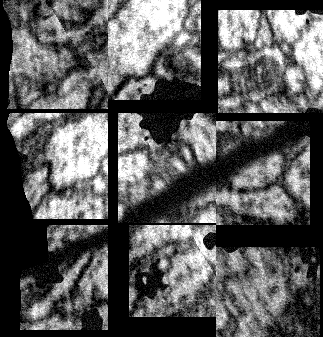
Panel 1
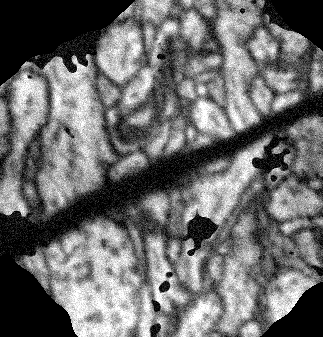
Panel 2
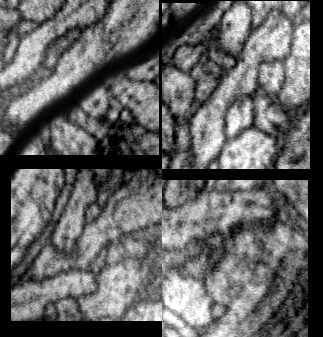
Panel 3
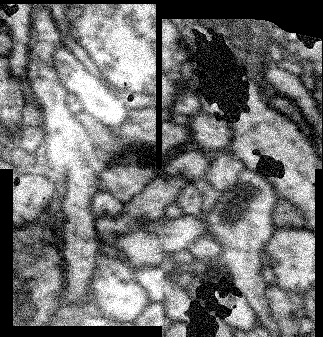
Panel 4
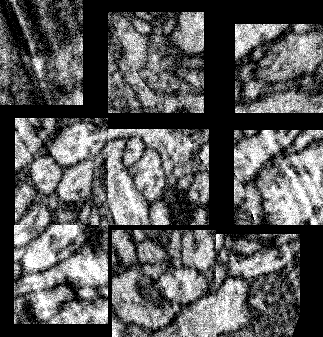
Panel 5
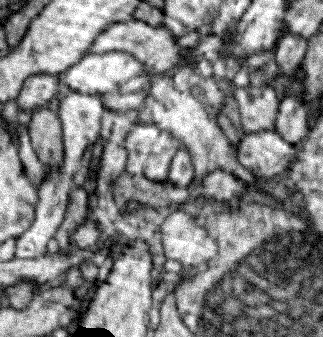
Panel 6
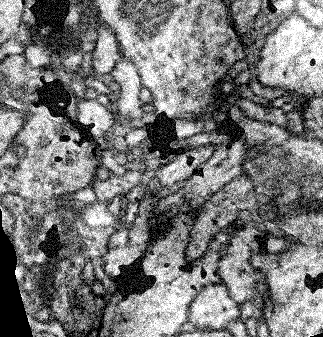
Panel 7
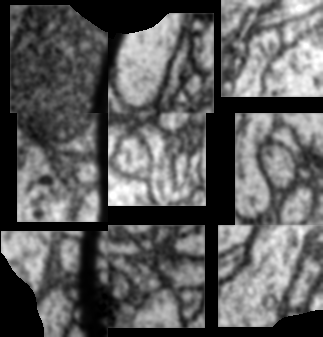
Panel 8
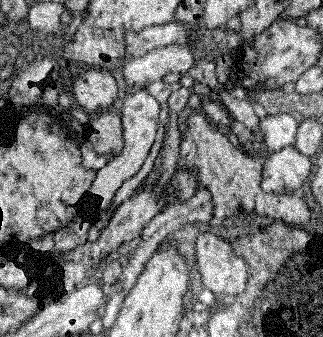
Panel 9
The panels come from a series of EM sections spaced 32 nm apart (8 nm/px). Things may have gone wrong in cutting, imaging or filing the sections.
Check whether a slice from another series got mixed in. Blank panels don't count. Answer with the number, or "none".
7

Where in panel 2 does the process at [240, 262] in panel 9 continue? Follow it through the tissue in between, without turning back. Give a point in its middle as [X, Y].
[295, 197]

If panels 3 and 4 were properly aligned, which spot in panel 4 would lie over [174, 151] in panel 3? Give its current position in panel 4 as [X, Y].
[130, 209]

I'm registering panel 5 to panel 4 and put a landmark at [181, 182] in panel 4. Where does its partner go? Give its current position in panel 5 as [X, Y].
[164, 244]

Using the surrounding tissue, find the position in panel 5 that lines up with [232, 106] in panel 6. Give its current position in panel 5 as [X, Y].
[96, 184]

